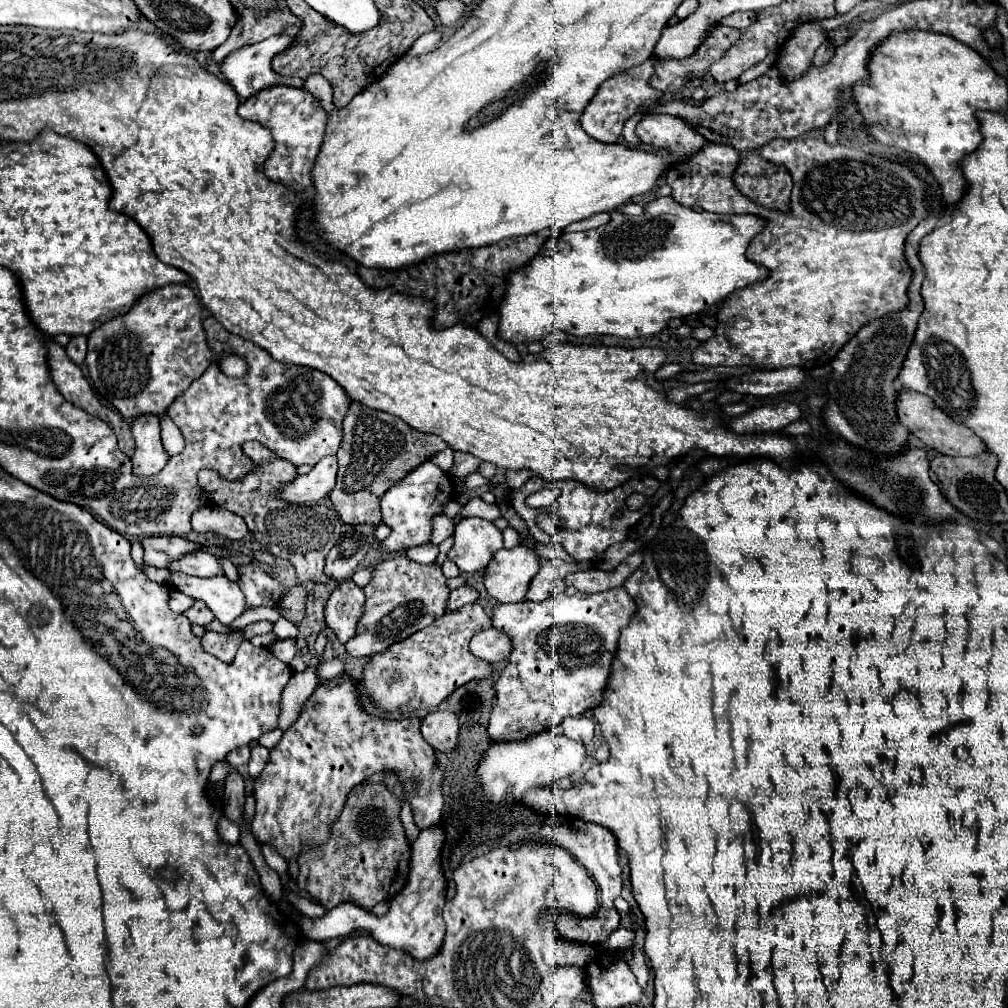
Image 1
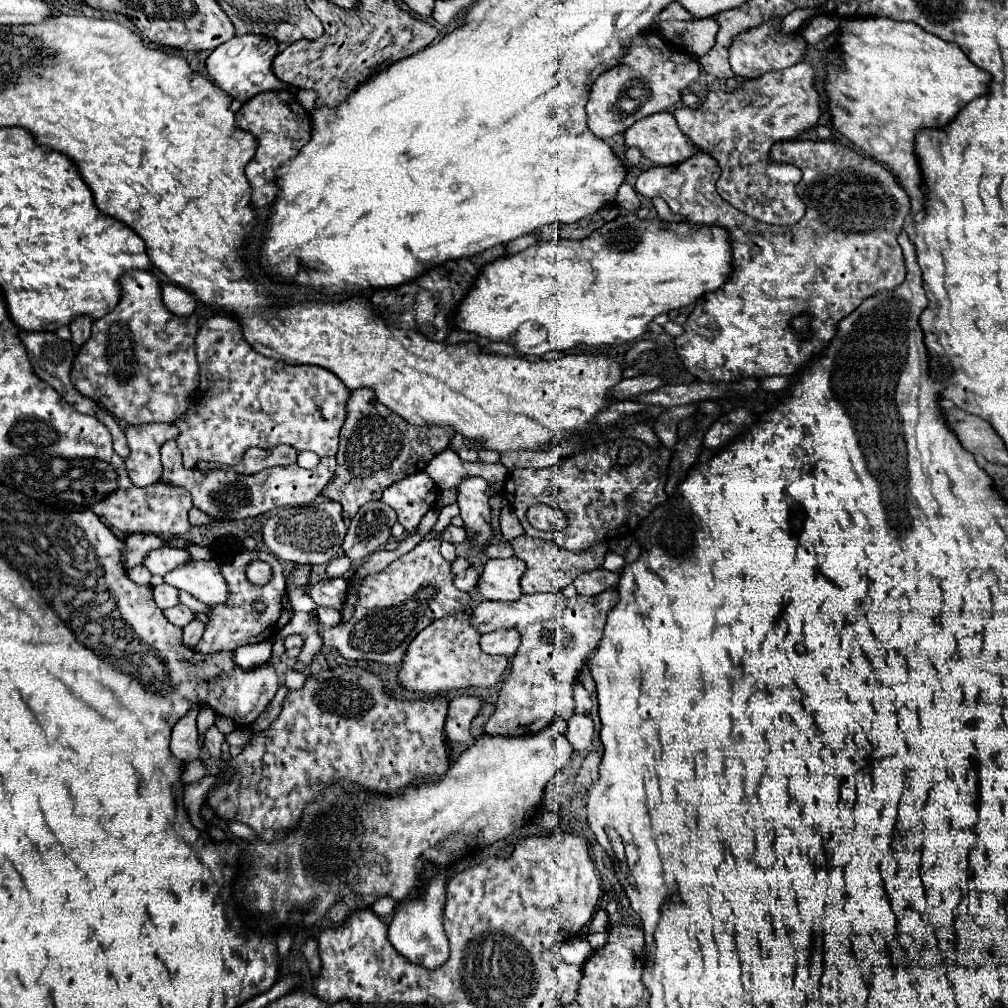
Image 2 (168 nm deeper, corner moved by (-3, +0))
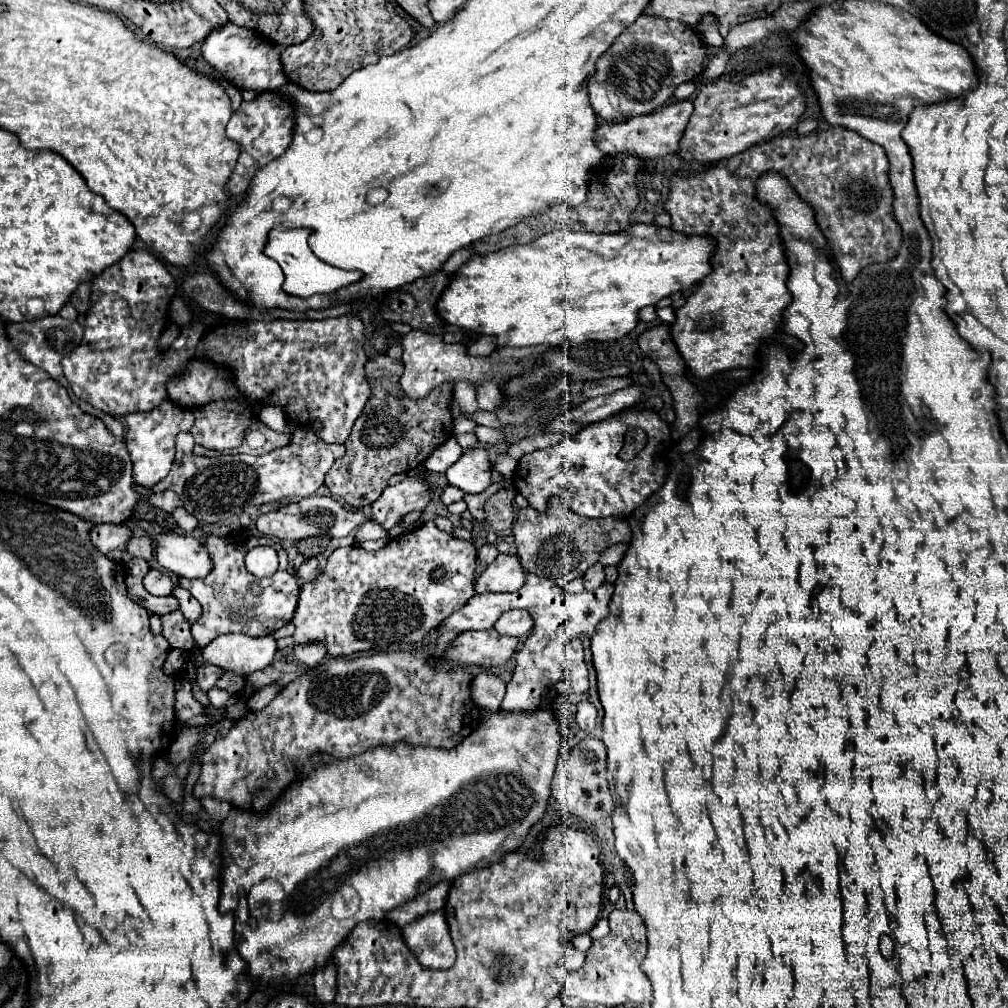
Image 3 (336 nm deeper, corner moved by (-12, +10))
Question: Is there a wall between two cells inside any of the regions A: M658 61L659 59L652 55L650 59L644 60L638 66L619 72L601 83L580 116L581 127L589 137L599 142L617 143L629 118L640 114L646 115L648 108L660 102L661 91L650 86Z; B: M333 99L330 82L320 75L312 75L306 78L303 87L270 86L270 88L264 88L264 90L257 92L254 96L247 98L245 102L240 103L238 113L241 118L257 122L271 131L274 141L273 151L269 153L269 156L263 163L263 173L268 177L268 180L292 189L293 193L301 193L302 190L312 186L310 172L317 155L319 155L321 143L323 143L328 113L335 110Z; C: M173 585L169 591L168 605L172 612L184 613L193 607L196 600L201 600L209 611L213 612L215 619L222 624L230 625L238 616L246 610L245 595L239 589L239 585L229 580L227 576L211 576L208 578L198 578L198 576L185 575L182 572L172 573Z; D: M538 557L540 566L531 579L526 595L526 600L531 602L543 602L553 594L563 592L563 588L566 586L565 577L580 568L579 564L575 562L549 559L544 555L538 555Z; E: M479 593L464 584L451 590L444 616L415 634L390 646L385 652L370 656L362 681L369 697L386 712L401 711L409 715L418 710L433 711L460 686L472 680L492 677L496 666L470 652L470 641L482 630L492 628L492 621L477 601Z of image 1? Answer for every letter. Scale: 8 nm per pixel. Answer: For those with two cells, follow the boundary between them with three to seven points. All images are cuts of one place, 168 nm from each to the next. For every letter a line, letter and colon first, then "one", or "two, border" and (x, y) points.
A: one
B: two, border (301, 87), (306, 89), (327, 113)
C: two, border (172, 587), (182, 591), (193, 601)
D: one
E: two, border (475, 601), (460, 606), (446, 611)

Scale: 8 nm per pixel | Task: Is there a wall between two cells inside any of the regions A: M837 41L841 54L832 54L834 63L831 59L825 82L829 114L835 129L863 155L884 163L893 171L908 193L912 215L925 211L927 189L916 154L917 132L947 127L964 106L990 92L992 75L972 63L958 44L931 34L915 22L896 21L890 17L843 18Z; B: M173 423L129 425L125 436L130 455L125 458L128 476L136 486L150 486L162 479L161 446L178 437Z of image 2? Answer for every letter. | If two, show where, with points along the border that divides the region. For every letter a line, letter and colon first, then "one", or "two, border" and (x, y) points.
A: one
B: one

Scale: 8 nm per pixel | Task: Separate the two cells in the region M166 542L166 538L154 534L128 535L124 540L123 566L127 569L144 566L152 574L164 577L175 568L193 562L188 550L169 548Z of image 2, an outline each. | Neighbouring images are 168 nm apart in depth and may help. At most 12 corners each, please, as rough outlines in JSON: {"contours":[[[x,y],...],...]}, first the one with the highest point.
{"contours":[[[154,534],[128,535],[123,566],[143,566],[148,554],[166,546]],[[164,546],[150,552],[143,566],[164,577],[193,562],[185,549]]]}

